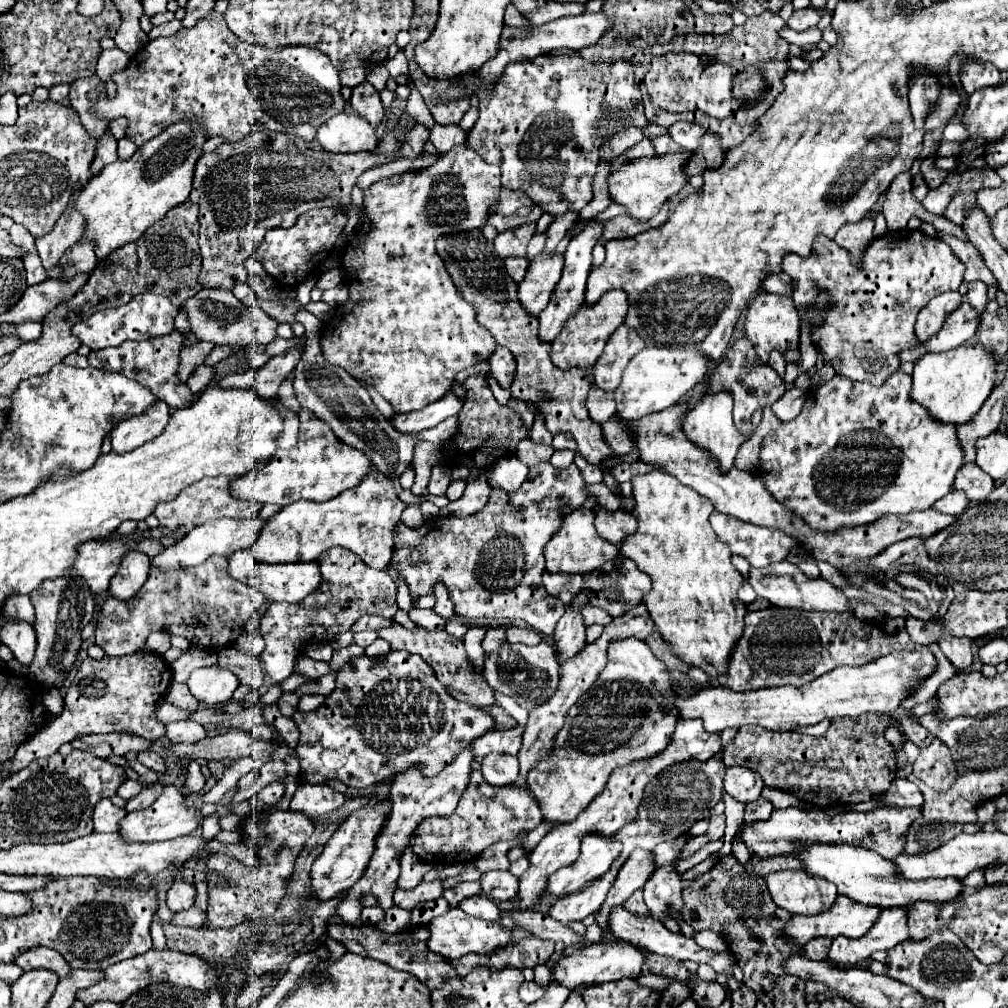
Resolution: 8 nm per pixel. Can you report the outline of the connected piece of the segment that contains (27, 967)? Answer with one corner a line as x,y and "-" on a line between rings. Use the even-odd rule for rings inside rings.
38,947
34,951
26,951
16,959
16,965
22,967
24,971
32,971
32,969
48,969
52,973
56,973
60,979
68,977
72,973
72,967
62,959
62,955
54,949
44,949

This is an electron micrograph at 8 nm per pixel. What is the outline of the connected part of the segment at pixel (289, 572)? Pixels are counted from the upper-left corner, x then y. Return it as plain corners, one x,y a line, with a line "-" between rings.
252,549
234,553
228,559
228,573
234,581
246,583
246,585
262,591
268,601
286,601
286,603
300,603
306,595
316,591
318,583
322,581
318,563
274,563
274,565
266,563
264,565
254,557

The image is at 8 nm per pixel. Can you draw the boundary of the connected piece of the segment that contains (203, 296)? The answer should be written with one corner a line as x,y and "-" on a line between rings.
202,289
198,295
190,297
184,307
192,325
192,333
200,341
210,341
214,345
244,345
248,347
254,341
254,325
248,321
248,309
238,301
232,291
226,289

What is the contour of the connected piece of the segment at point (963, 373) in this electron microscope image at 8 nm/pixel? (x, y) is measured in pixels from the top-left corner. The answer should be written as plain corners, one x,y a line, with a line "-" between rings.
962,345
944,353
922,355
914,363
910,399
922,405
928,415
946,425
966,425
980,411
988,395
992,393
992,383
996,377
996,365
992,357
992,347
986,345

